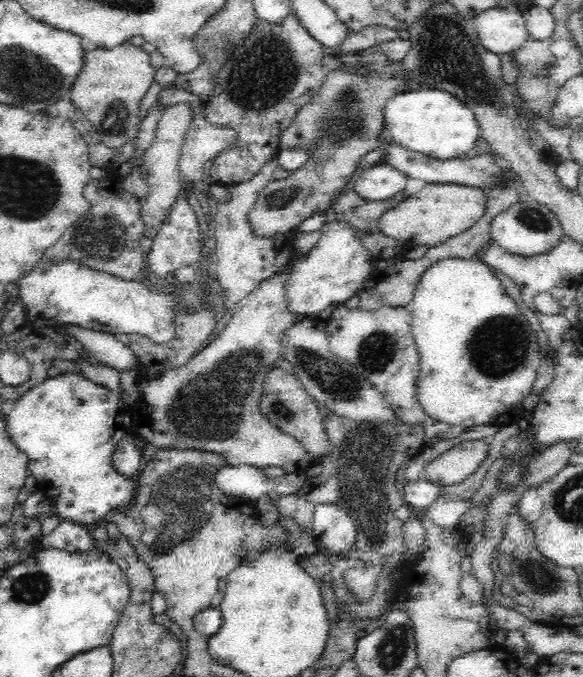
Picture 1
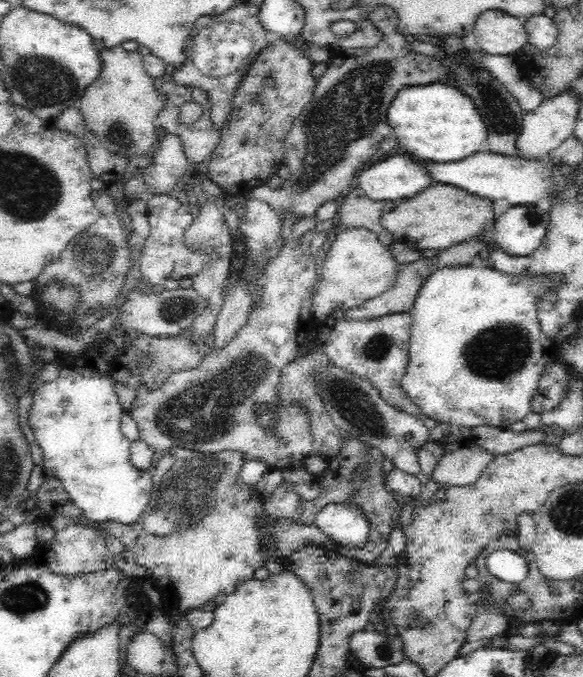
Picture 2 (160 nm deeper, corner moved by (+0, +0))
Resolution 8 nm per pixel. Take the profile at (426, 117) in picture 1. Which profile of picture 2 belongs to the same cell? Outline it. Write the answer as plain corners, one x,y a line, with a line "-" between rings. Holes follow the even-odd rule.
426,84
402,89
388,108
388,125
395,133
398,144
402,144
410,156
417,160
432,160
434,163
450,163
464,160
480,151
482,142
488,139
488,128
476,105
460,90
446,84

